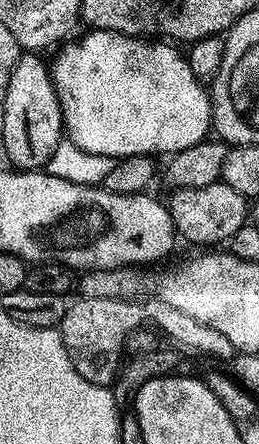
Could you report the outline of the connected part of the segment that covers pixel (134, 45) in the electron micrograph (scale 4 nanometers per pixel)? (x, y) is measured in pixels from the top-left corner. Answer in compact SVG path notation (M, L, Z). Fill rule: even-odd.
M108 29L87 31L80 41L70 41L58 50L60 53L55 57L55 66L54 63L50 66L49 76L59 97L66 136L81 151L116 159L157 153L174 155L200 145L212 132L208 90L193 75L186 56L178 53L174 44L130 37Z

